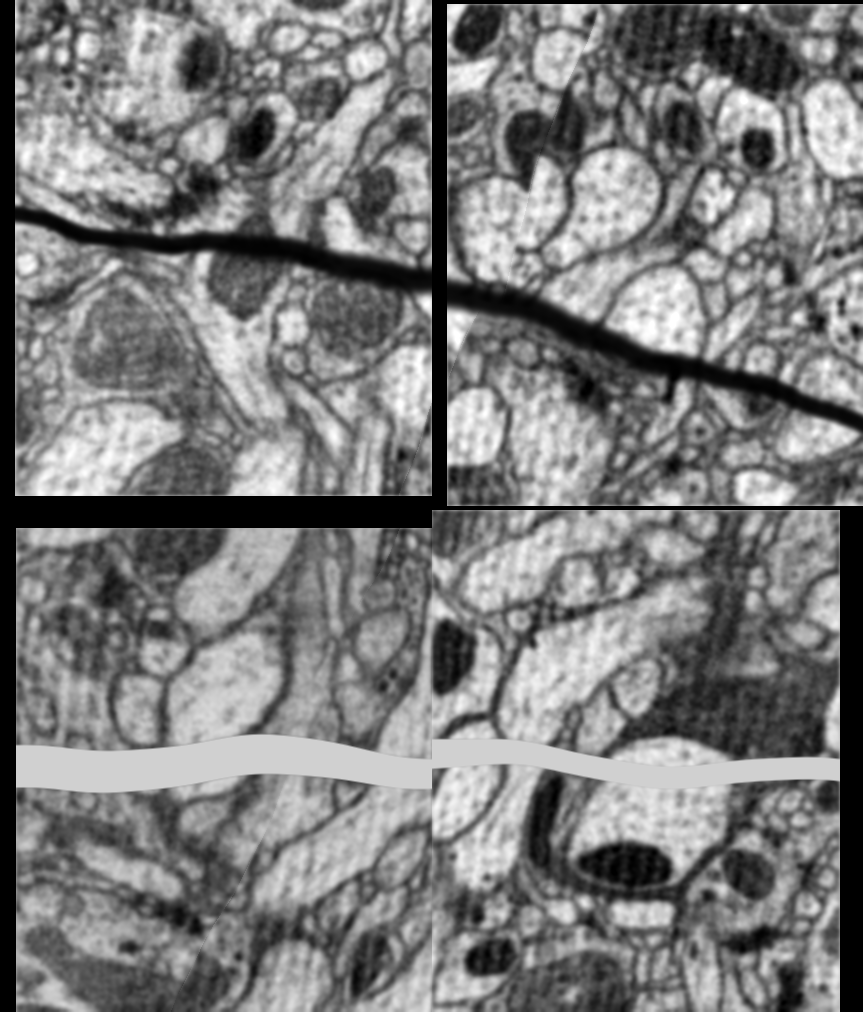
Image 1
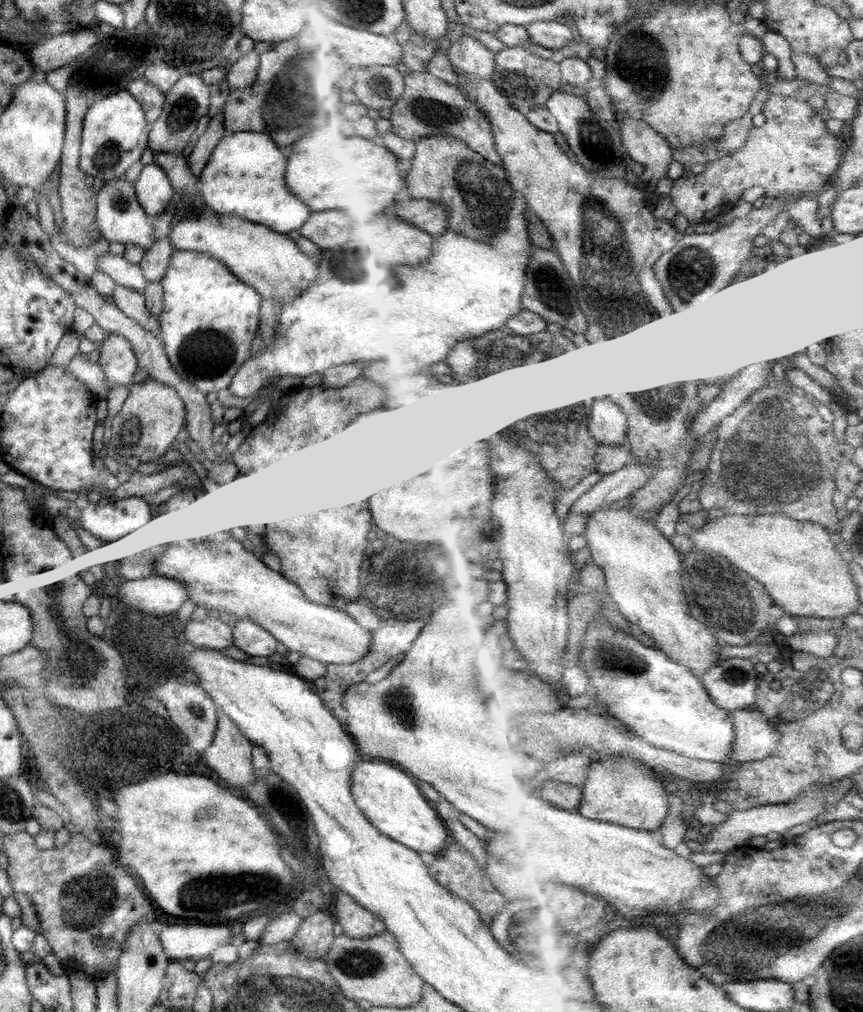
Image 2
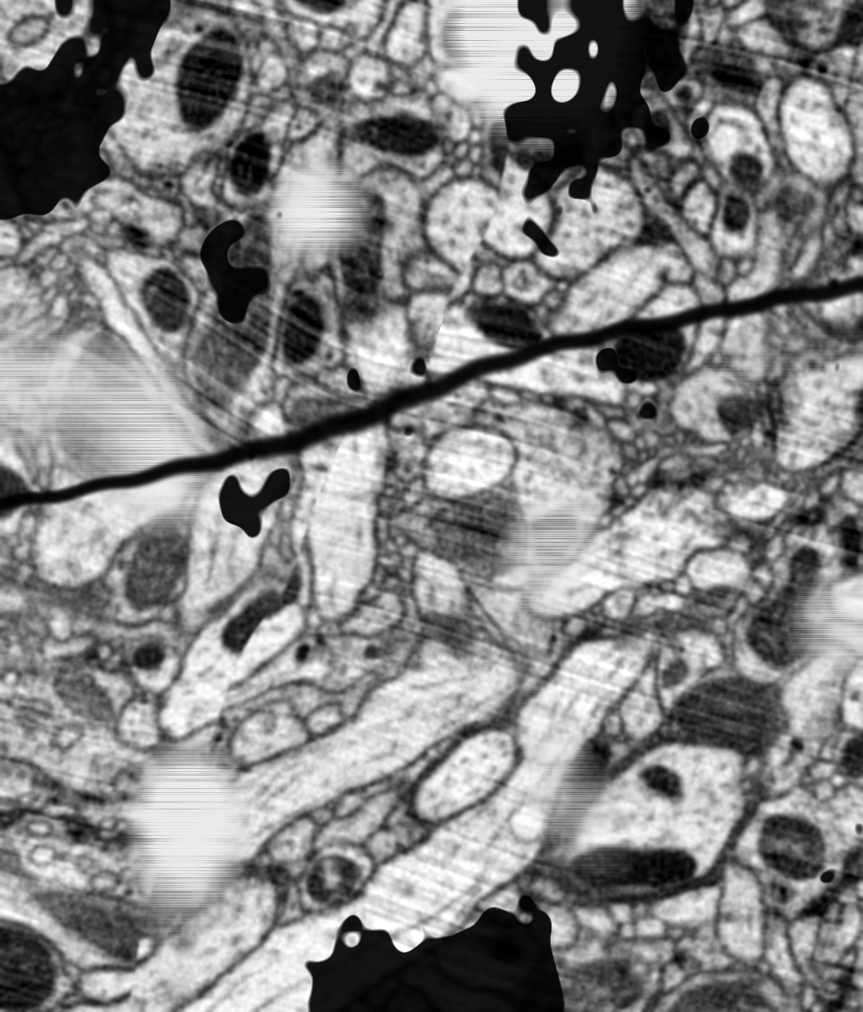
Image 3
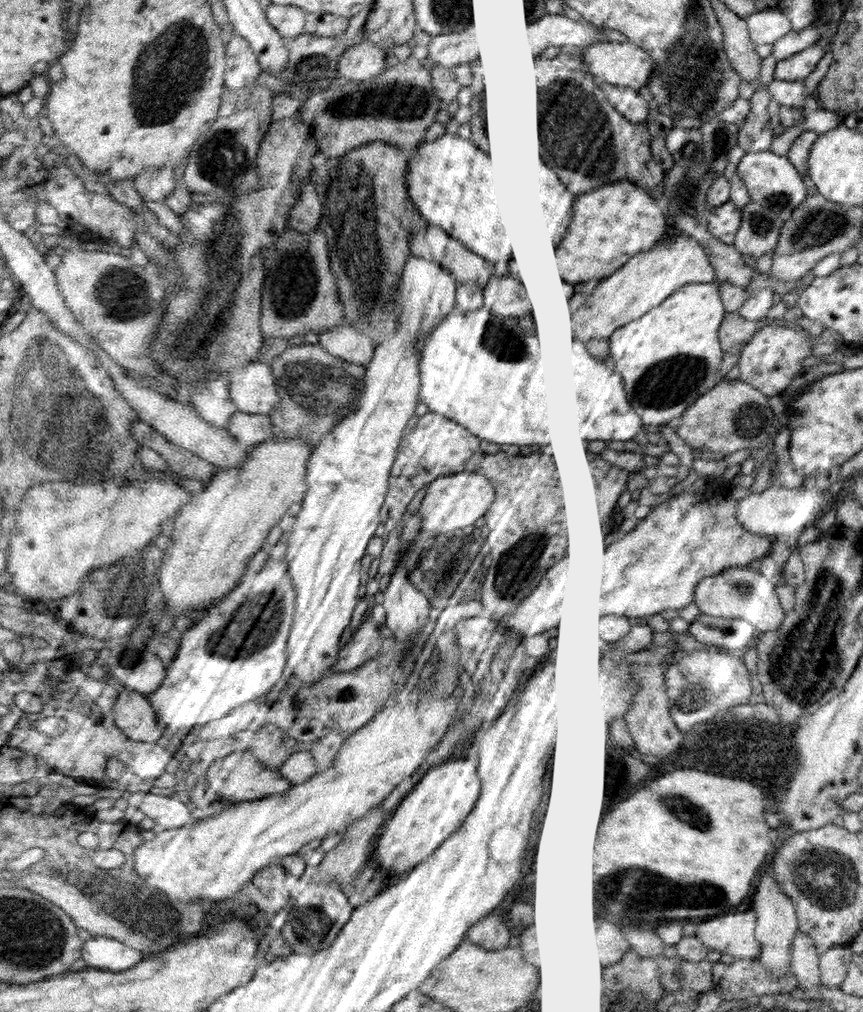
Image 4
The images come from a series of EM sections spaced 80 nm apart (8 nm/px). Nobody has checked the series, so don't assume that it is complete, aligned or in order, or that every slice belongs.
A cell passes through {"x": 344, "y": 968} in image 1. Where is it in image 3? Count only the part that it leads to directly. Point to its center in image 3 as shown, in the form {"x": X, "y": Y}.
{"x": 358, "y": 828}

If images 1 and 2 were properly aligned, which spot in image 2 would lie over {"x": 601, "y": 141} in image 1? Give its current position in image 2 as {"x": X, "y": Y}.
{"x": 250, "y": 124}

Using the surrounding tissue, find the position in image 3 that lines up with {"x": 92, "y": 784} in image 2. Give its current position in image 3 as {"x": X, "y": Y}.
{"x": 775, "y": 742}

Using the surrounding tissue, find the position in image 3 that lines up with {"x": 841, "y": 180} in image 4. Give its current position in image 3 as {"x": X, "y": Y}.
{"x": 808, "y": 139}

